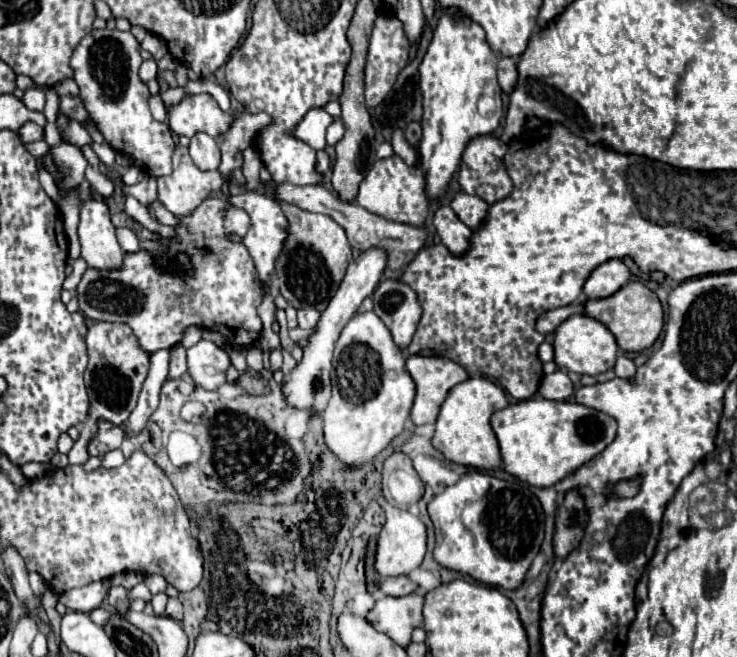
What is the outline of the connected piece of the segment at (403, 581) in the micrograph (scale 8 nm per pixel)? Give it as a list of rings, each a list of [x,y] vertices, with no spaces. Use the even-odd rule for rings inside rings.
[[[390,576],[380,582],[380,590],[386,596],[406,596],[412,594],[418,586],[408,576]]]

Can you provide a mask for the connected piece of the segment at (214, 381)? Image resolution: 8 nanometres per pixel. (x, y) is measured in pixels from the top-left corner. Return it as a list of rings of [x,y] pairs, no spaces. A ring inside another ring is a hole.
[[[200,340],[188,350],[188,374],[204,390],[218,390],[226,382],[230,356],[214,342]]]

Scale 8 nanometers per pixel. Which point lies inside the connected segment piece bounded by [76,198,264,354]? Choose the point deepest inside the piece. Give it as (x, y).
(222, 293)

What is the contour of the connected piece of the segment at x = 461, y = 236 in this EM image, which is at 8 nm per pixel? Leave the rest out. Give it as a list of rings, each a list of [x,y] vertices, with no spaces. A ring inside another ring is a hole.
[[[442,206],[436,210],[434,226],[442,238],[442,244],[450,250],[452,256],[462,256],[462,252],[470,248],[470,236],[474,232],[466,224],[462,224],[462,220],[458,220],[450,206]]]

